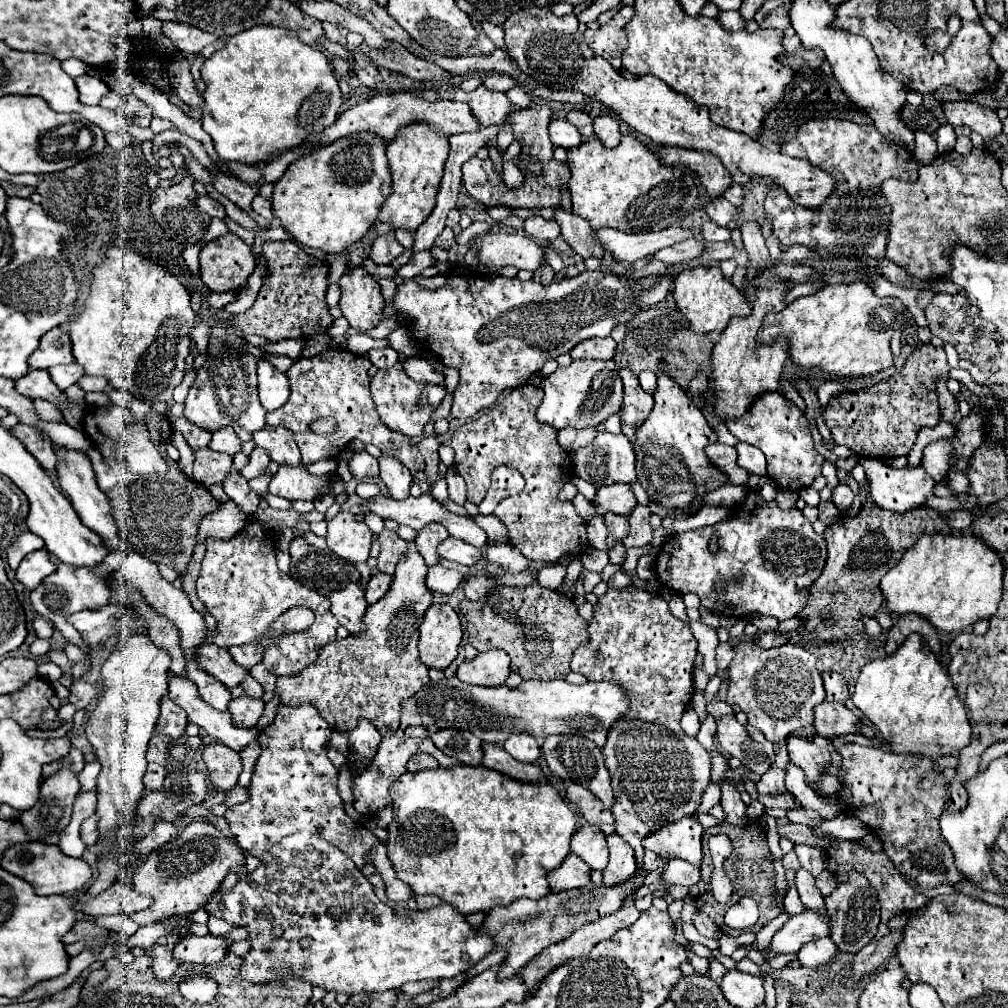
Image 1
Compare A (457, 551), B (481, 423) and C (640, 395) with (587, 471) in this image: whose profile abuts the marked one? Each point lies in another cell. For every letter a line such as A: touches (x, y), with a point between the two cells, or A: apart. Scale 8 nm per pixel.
A: apart
B: touches (571, 463)
C: touches (626, 437)

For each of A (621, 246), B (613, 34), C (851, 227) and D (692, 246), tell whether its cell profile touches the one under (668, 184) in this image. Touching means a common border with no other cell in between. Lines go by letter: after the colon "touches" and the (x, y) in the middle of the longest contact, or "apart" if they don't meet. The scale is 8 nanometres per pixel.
A: touches (635, 233)
B: apart
C: apart
D: apart

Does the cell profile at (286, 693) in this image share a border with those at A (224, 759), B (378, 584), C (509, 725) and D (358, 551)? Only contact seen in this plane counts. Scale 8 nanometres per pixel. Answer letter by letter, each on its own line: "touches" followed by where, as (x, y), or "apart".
A: apart
B: touches (385, 593)
C: touches (407, 699)
D: apart

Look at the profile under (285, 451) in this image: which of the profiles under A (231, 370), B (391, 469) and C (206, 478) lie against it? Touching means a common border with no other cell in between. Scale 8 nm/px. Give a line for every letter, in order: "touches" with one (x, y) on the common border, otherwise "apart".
A: touches (257, 430)
B: apart
C: apart

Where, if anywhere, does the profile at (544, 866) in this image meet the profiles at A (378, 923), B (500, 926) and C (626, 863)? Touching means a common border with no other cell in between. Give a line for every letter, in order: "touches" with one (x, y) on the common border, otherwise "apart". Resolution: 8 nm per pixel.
A: touches (456, 907)
B: touches (519, 899)
C: apart

